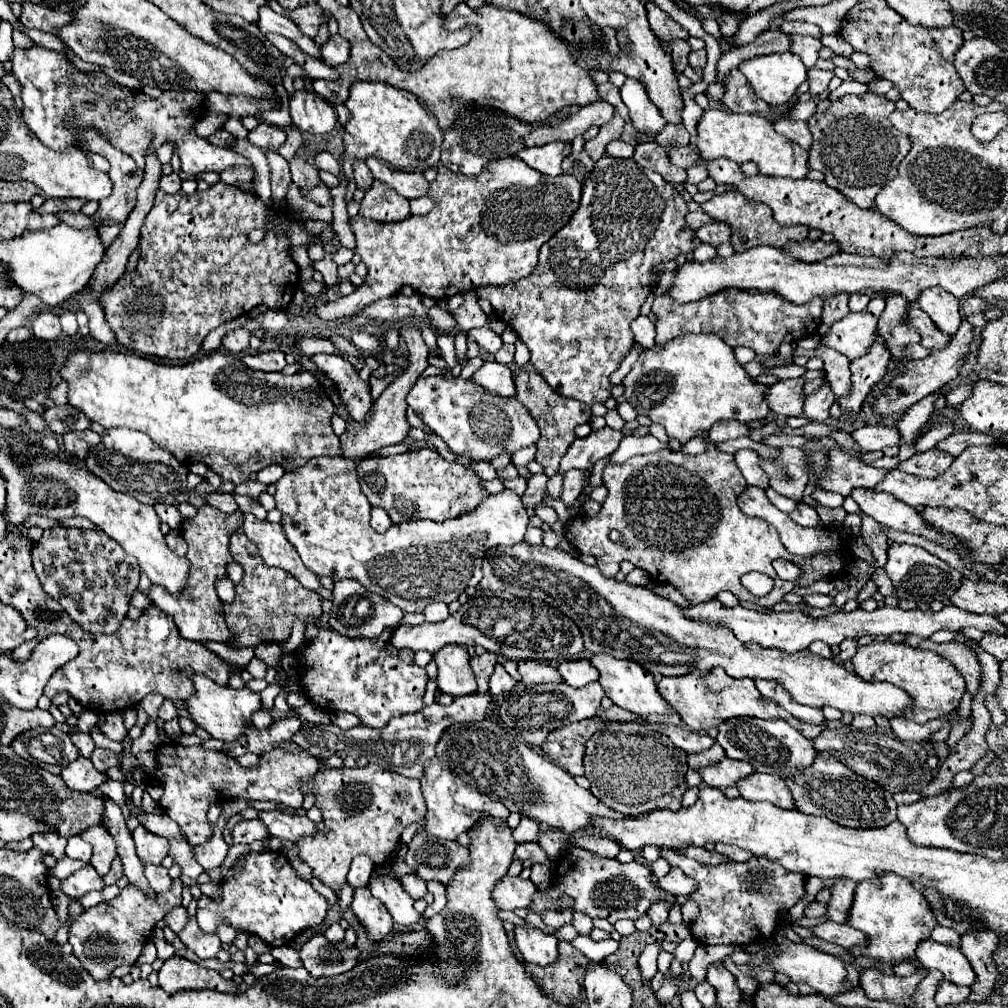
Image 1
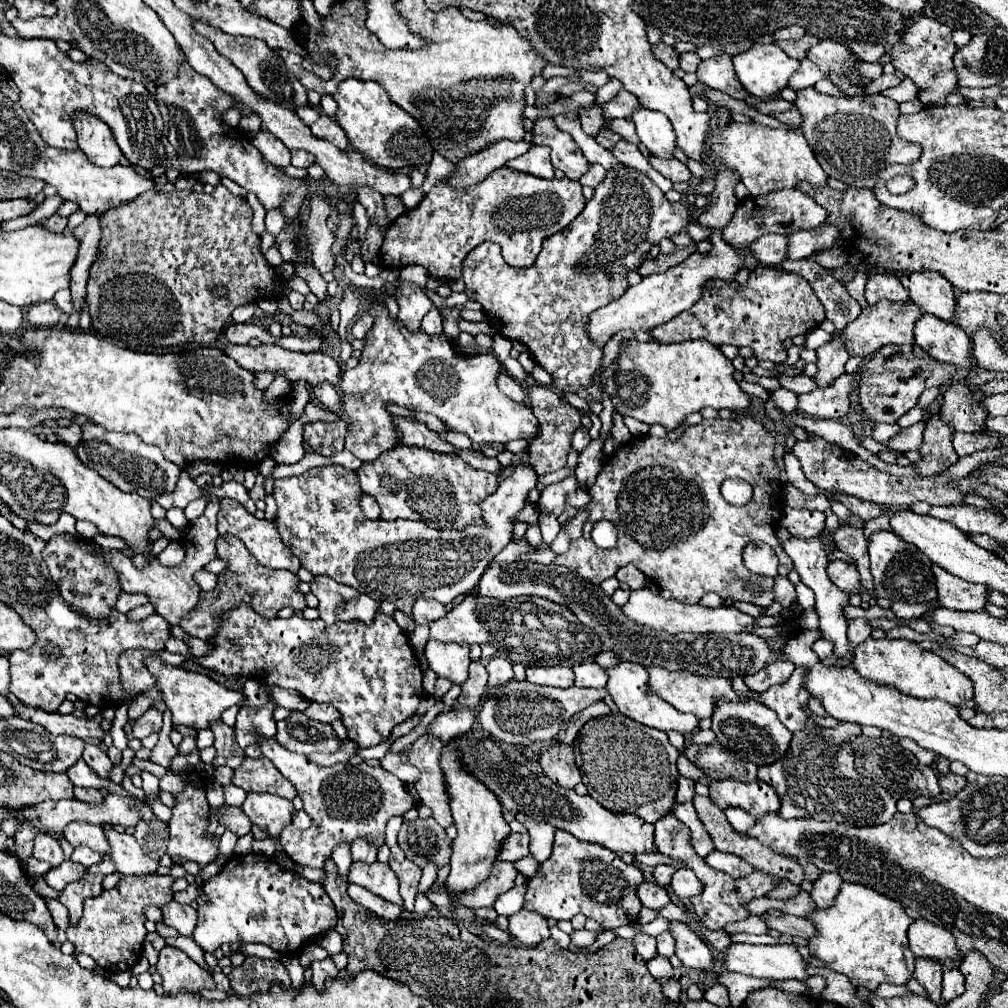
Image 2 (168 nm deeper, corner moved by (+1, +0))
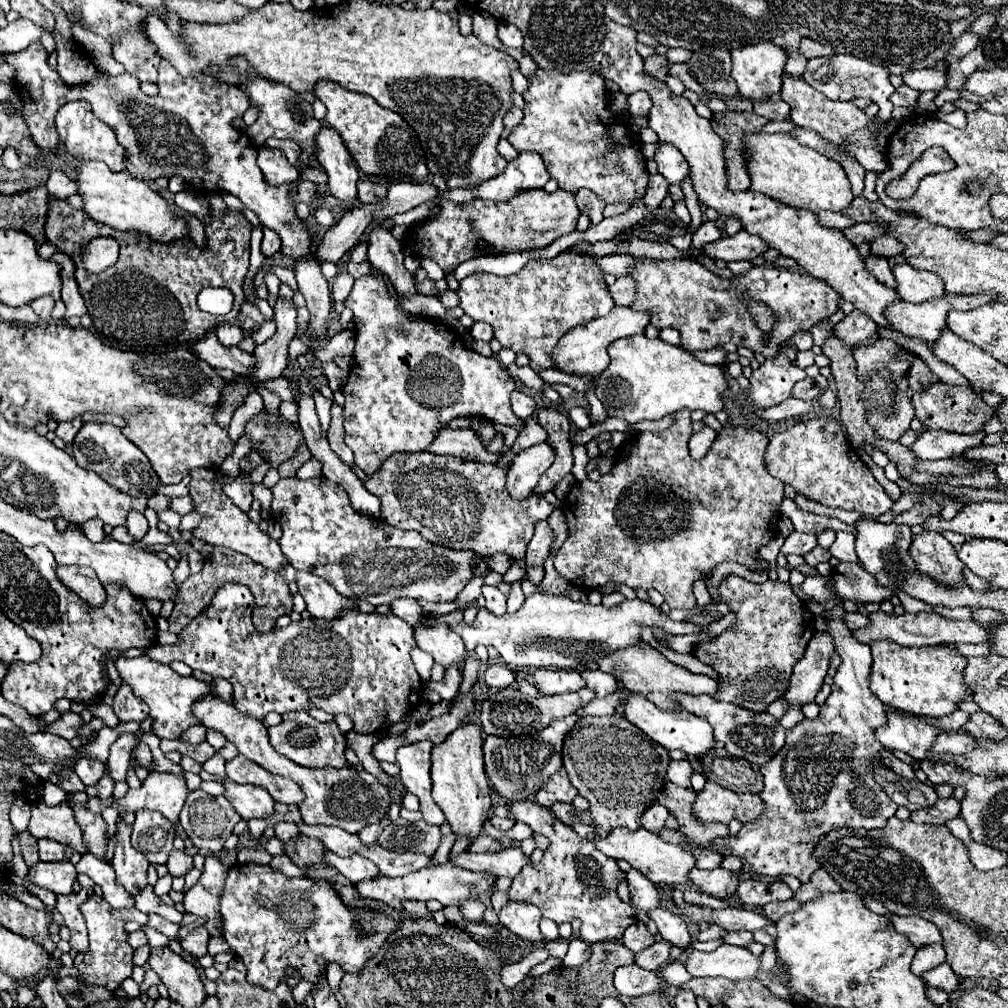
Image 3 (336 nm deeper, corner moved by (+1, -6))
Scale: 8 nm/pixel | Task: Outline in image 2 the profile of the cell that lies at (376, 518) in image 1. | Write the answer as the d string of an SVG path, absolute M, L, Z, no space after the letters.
M361 494L359 504L361 504L361 510L363 510L363 514L365 514L367 518L379 520L379 504L375 502L375 498L371 498L369 494Z

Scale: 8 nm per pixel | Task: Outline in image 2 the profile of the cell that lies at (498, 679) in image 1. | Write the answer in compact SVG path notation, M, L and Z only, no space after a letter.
M495 656L487 664L489 686L503 686L513 680L513 664L501 656Z

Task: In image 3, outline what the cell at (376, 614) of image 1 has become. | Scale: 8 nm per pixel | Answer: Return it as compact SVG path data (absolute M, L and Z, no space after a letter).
M297 572L297 588L313 618L337 620L343 610L357 610L351 598L341 596L331 584L311 572Z

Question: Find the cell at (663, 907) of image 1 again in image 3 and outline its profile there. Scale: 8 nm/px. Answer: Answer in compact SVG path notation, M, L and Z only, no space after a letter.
M633 868L627 872L627 886L631 892L631 902L635 908L641 910L653 910L661 906L661 892L659 888L647 880L645 876L641 876L641 872L635 872Z

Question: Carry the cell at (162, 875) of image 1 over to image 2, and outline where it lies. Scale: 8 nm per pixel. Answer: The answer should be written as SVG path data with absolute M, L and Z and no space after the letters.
M101 824L107 842L111 844L111 852L109 858L115 862L117 872L121 874L155 874L157 870L157 862L147 858L147 854L143 854L141 846L137 844L137 840L131 834L119 834L117 830Z

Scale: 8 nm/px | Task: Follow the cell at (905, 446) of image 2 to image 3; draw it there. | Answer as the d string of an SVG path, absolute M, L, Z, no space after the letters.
M925 430L911 444L911 450L921 460L943 460L943 458L951 458L953 454L961 454L967 448L979 446L983 442L985 434L987 434L985 430L979 430L975 434L969 434L969 436L953 434L953 432Z

